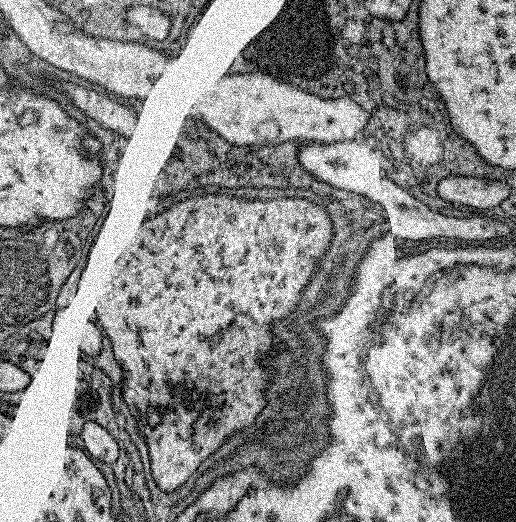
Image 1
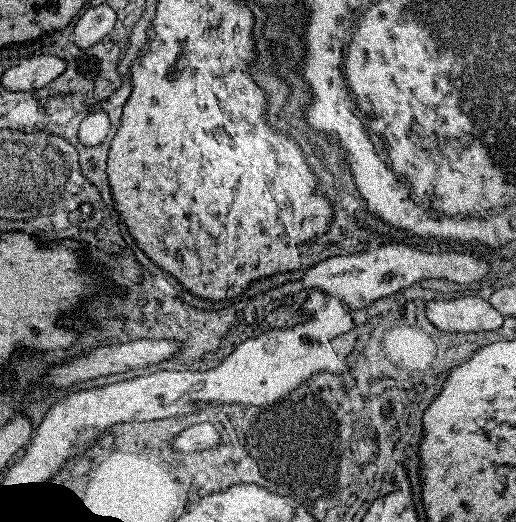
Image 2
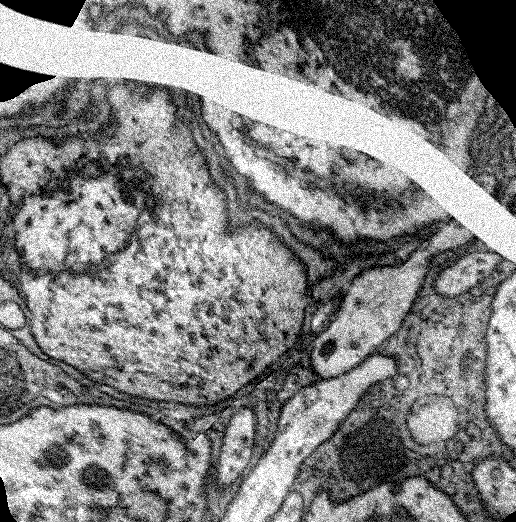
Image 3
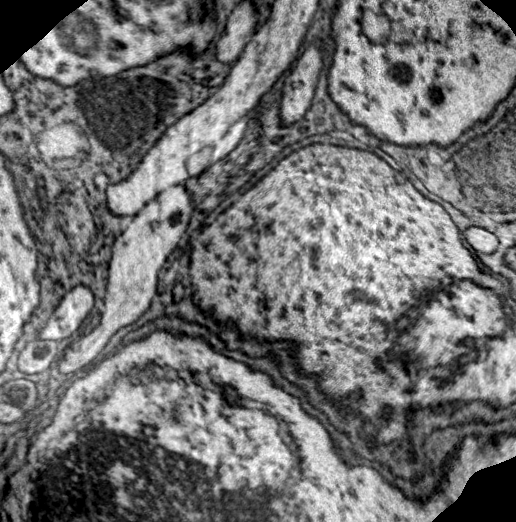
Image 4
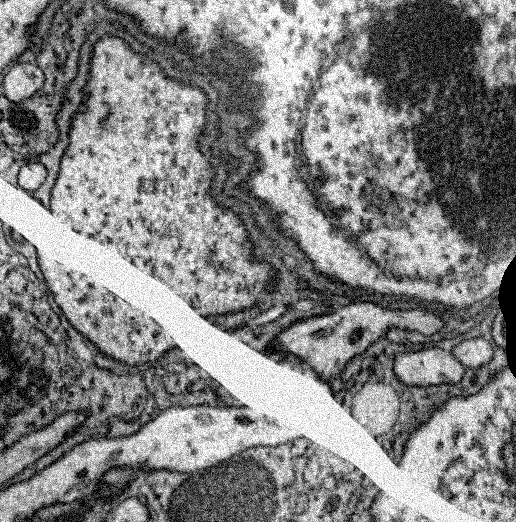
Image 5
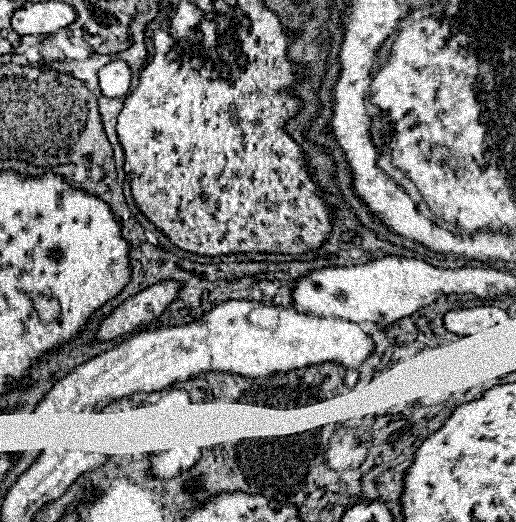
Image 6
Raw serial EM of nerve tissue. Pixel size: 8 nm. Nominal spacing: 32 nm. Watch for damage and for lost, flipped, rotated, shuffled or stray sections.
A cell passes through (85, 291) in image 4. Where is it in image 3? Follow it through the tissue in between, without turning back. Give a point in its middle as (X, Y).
(465, 274)

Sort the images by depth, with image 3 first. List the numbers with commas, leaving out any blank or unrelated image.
3, 4, 6, 1, 2, 5

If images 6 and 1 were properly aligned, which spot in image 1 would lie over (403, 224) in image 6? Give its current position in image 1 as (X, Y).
(412, 270)

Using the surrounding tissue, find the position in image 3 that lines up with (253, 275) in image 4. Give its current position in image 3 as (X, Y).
(246, 303)

